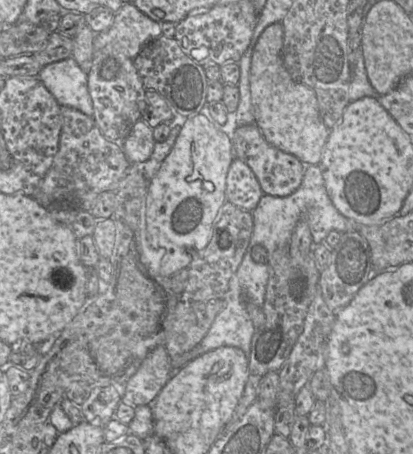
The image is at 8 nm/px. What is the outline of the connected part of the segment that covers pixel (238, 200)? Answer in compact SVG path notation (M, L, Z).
M234 158L226 177L226 200L252 212L264 192L252 169L241 159Z

